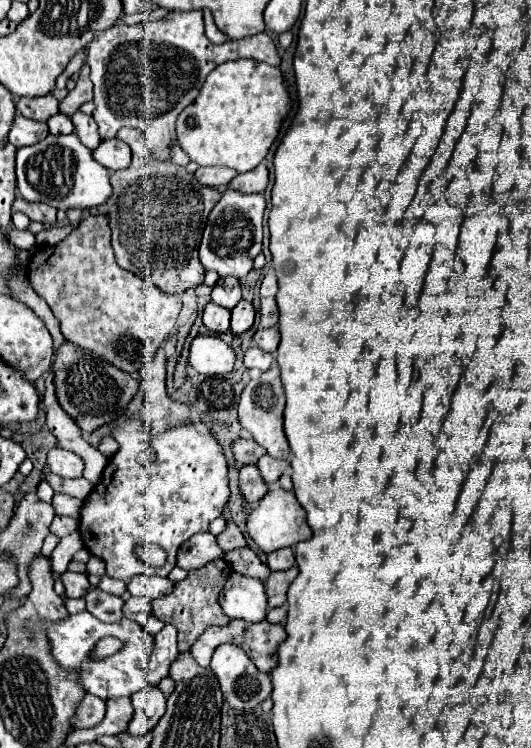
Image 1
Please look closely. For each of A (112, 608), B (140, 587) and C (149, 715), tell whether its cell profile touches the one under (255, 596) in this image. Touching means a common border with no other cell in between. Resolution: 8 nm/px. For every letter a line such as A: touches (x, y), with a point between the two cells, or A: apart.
A: apart
B: apart
C: apart

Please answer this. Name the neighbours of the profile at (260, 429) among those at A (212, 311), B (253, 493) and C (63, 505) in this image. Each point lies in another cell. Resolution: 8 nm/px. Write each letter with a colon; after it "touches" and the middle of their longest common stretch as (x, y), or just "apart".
A: apart
B: apart
C: apart

